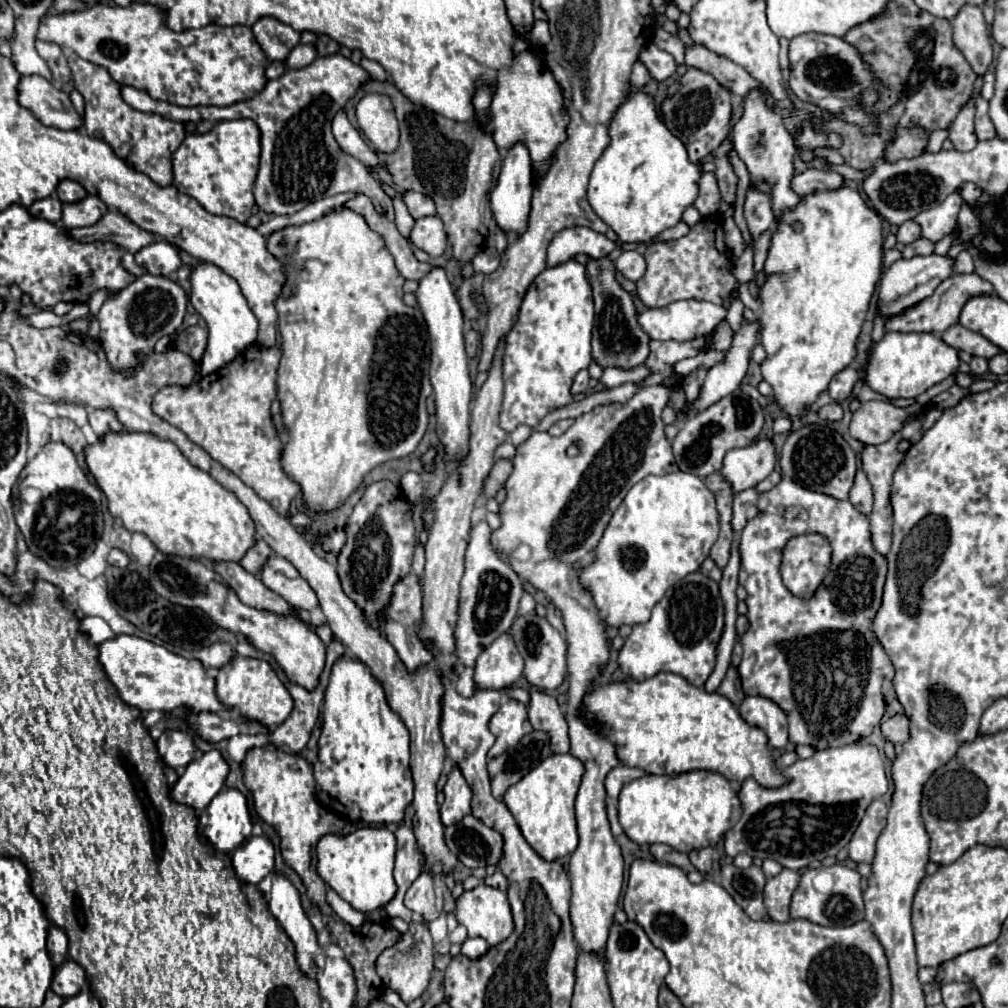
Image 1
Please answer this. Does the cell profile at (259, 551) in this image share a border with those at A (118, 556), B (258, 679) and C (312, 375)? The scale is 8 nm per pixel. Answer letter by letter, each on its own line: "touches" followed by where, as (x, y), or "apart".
A: apart
B: apart
C: apart

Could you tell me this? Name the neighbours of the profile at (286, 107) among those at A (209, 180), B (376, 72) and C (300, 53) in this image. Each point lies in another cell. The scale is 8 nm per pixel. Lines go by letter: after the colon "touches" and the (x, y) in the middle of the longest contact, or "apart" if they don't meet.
A: touches (249, 119)
B: touches (364, 69)
C: touches (303, 66)

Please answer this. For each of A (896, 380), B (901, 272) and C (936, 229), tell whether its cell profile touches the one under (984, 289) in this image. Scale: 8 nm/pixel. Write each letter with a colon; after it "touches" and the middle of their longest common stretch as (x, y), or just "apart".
A: touches (914, 332)
B: touches (920, 301)
C: apart

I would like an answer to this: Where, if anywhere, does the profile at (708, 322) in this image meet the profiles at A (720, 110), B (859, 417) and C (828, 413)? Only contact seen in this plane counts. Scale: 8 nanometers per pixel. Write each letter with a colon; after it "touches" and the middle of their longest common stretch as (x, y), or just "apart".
A: apart
B: apart
C: apart

